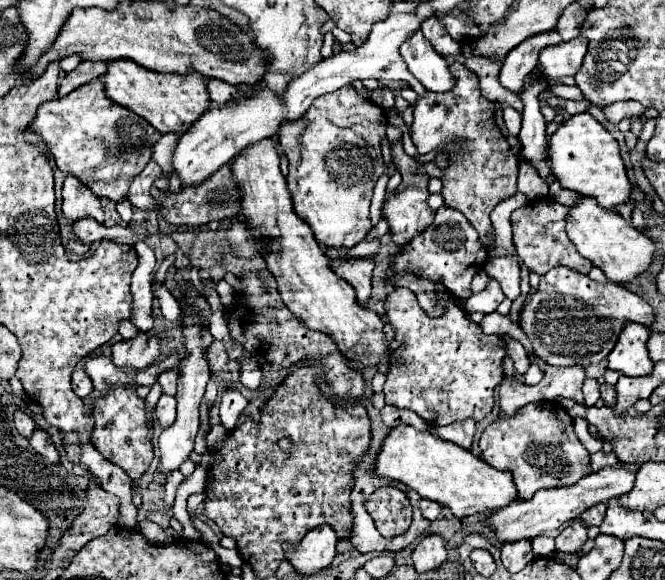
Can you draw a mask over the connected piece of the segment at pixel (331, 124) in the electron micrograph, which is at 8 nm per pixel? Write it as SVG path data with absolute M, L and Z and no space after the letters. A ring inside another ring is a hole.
M346 85L334 93L318 97L310 111L298 119L298 123L286 123L280 129L278 141L290 161L290 175L288 175L288 189L294 199L294 209L300 219L304 219L320 245L330 247L354 247L360 243L368 231L372 229L370 223L370 201L372 191L378 181L378 177L384 171L390 171L384 167L380 141L386 137L388 119L382 107L362 99L352 85Z

